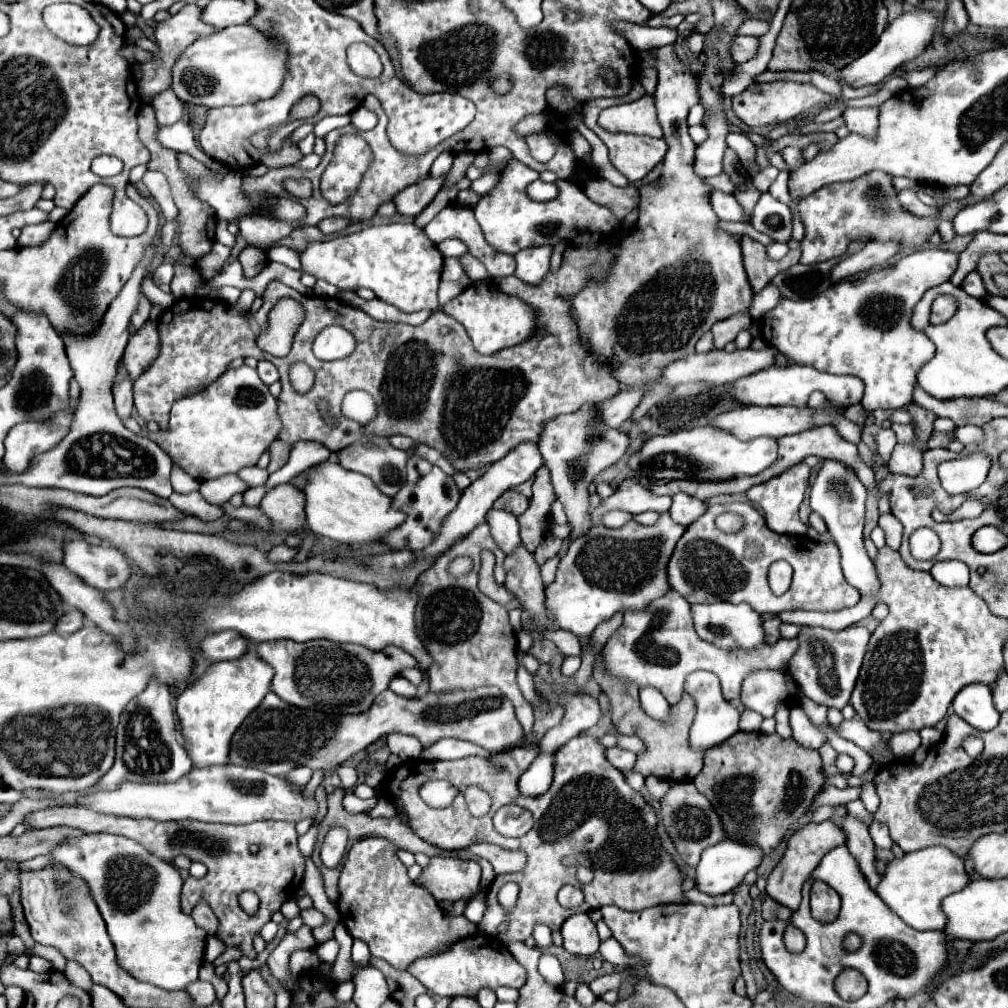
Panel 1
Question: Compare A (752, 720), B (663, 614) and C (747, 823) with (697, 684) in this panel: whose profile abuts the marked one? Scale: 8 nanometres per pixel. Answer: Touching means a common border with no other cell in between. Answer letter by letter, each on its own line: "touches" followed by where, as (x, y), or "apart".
A: touches (738, 722)
B: touches (712, 673)
C: touches (722, 741)

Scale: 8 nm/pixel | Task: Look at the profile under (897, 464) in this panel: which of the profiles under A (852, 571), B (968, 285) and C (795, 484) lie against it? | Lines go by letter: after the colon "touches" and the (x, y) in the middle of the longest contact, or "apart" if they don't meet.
A: apart
B: apart
C: apart

